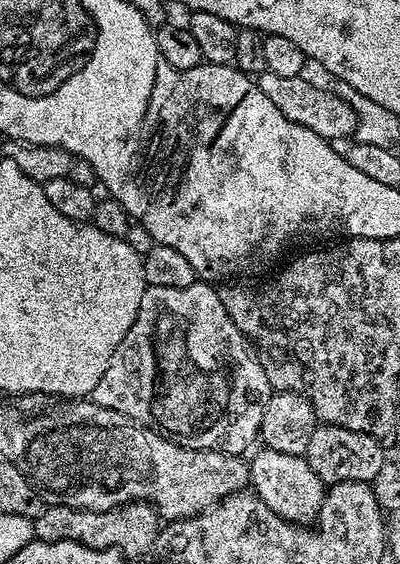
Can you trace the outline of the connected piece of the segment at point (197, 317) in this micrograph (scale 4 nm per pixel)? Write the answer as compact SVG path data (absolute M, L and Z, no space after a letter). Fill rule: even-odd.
M195 281L184 289L146 288L144 297L140 297L136 321L124 333L124 341L116 345L104 377L96 381L92 401L104 409L124 413L181 447L242 455L259 438L260 417L264 417L264 405L268 405L271 394L270 382L257 355L246 336L236 329L232 317L228 317L217 290L209 282Z

